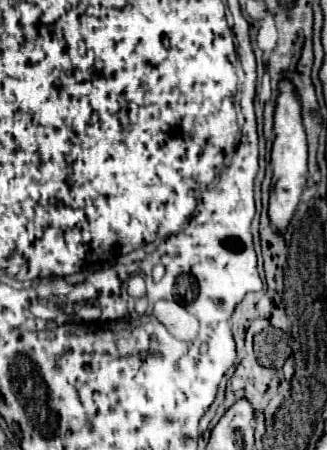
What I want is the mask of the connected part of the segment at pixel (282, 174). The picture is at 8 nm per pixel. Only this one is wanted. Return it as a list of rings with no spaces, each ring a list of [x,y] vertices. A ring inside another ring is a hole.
[[[288,80],[280,82],[280,96],[276,100],[276,114],[274,114],[274,132],[276,132],[276,140],[272,146],[272,160],[270,160],[274,176],[272,176],[272,186],[270,186],[268,216],[270,216],[270,224],[276,230],[286,230],[300,202],[302,190],[306,186],[306,174],[308,174],[308,166],[306,166],[308,148],[306,148],[306,134],[302,126],[300,100],[294,86]]]

